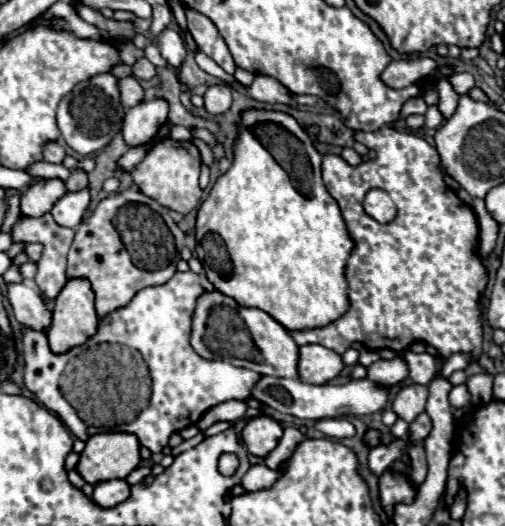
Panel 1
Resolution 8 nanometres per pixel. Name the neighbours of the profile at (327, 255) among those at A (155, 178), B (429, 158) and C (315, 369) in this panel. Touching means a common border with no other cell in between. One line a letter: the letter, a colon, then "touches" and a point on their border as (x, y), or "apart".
A: touches (200, 201)
B: touches (343, 268)
C: apart

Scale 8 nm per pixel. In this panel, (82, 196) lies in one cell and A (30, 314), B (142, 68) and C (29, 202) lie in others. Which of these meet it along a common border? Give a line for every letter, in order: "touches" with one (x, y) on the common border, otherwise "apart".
A: apart
B: apart
C: touches (57, 200)

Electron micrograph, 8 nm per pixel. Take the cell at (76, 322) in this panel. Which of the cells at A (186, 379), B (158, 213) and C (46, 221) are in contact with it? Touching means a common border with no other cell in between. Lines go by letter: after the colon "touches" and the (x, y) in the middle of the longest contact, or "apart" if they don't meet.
A: touches (53, 350)
B: touches (92, 290)
C: touches (60, 290)

